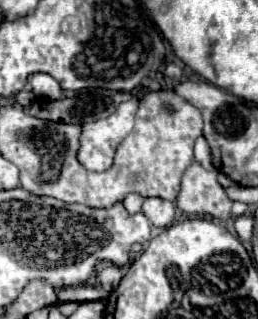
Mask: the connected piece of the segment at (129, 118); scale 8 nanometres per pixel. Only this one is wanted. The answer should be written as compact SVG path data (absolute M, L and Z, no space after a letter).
M137 99L121 103L117 111L105 119L85 123L81 135L79 161L93 171L105 171L113 163L115 147L133 129L133 119L137 113Z

